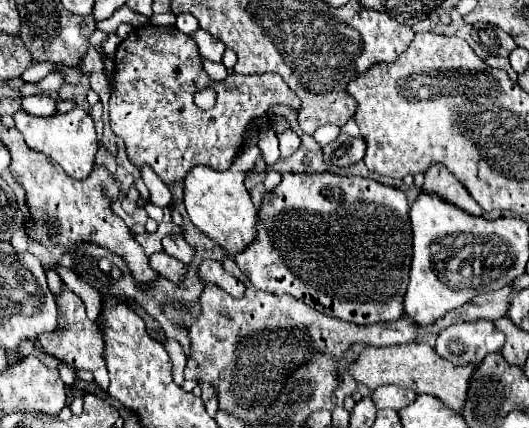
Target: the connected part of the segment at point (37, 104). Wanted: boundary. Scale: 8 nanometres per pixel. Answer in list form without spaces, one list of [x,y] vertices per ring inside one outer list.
[[[35,94],[35,96],[25,96],[21,108],[33,116],[53,116],[57,112],[57,102],[47,94]]]

